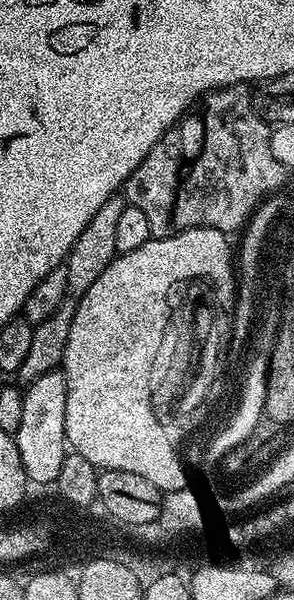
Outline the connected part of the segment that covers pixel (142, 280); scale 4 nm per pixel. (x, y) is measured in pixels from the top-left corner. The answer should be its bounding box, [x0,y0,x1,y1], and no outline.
[62,226,237,492]

